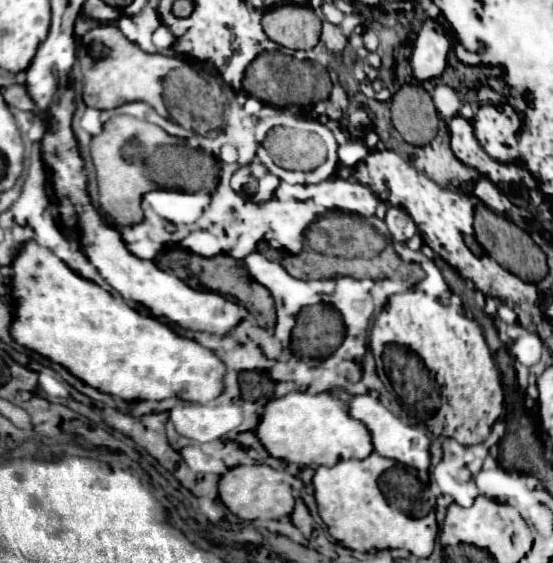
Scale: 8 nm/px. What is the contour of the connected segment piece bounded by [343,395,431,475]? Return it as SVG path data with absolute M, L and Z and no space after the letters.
M343 395L343 399L349 403L349 415L363 421L367 425L367 429L371 431L371 439L373 439L373 447L379 455L389 457L389 459L397 459L399 463L405 463L417 471L421 471L423 475L429 471L431 465L431 437L427 435L425 429L421 427L411 427L401 423L391 411L387 411L377 399L373 399L371 395L359 395L359 397L349 397Z

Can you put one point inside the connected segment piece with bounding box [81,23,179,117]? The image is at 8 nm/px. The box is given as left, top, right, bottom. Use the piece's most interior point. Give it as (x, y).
(127, 74)

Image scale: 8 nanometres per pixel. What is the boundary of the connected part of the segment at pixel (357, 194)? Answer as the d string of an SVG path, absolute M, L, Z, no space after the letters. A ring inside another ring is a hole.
M335 177L317 185L307 185L307 189L309 199L325 209L341 209L361 217L371 217L377 209L377 195L353 179Z

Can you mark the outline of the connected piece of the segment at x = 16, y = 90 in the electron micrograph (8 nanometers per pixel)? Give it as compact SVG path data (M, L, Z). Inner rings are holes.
M15 83L15 85L11 85L11 87L5 89L5 101L9 105L17 107L17 109L23 109L23 111L35 111L37 109L37 105L31 99L27 87L21 85L21 83Z

